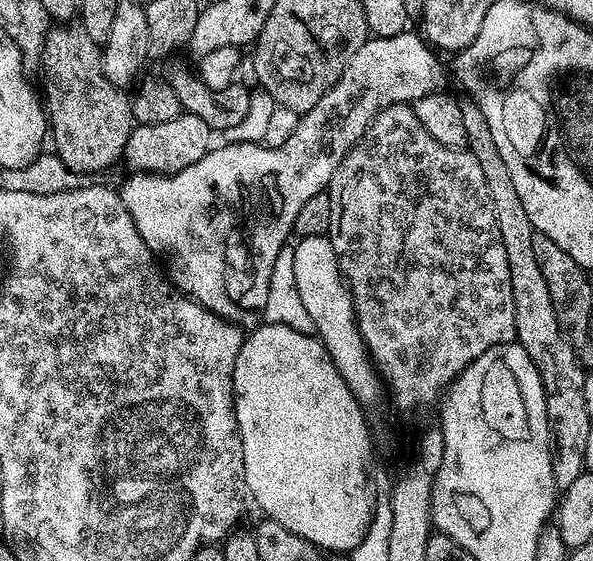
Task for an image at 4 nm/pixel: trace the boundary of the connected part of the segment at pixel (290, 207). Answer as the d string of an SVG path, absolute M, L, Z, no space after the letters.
M406 31L390 37L370 36L369 40L363 43L363 47L359 47L359 51L355 51L355 55L351 55L351 63L347 63L347 67L342 71L341 77L326 91L323 99L319 99L319 103L315 103L315 107L311 107L311 111L301 114L299 123L295 127L295 132L292 133L291 139L287 139L287 143L283 143L283 147L272 149L264 145L264 143L256 141L221 143L210 149L207 155L203 155L203 159L199 159L199 163L191 163L191 167L183 167L183 171L178 173L162 175L159 173L134 172L129 175L133 177L127 178L125 186L120 186L119 189L121 202L127 207L131 219L145 243L146 250L150 254L152 252L158 253L165 260L165 265L169 268L167 276L173 282L175 288L180 289L192 301L199 302L203 308L209 309L215 315L219 315L224 321L241 326L242 330L252 331L262 324L263 310L267 303L267 287L271 287L271 267L275 267L275 259L279 259L279 251L286 248L288 241L285 240L291 237L293 233L295 215L299 215L299 210L303 208L303 203L307 203L307 199L311 199L311 195L319 195L328 190L329 180L335 175L339 163L343 163L343 159L353 150L357 140L369 130L369 124L376 119L377 112L380 109L386 109L388 105L412 103L423 99L423 95L431 95L446 88L445 69L441 66L440 59L433 57L434 50L418 34L417 37L413 34L413 31Z

